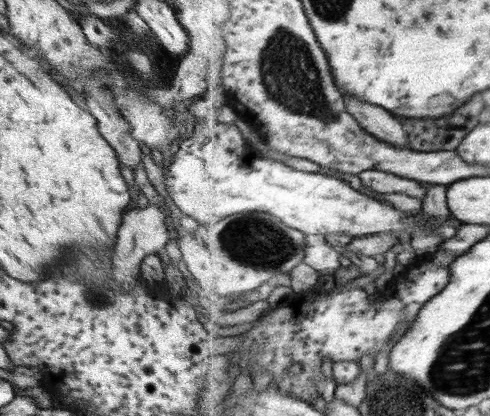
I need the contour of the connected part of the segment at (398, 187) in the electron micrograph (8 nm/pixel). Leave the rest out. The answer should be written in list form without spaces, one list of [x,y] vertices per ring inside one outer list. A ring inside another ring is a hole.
[[[366,171],[359,177],[365,187],[381,194],[407,194],[411,198],[419,198],[421,202],[425,202],[429,194],[429,190],[419,186],[419,181],[389,172]]]

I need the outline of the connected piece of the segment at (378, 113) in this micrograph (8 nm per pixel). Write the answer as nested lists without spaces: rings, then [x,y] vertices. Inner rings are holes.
[[[347,91],[343,93],[346,99],[346,107],[367,132],[382,141],[397,145],[401,149],[410,148],[408,130],[403,124],[397,122],[392,111],[359,100]]]

